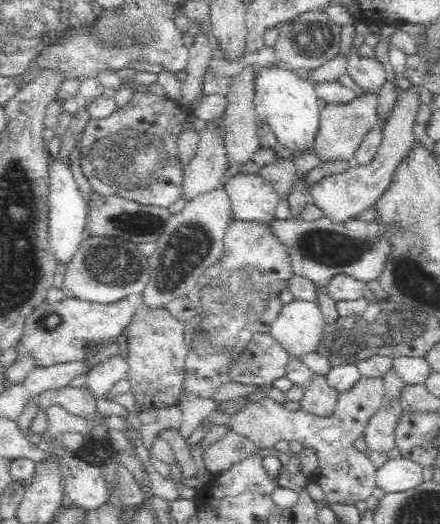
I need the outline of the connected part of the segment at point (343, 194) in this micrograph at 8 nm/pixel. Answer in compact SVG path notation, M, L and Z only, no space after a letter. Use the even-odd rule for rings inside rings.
M407 90L400 95L400 100L395 102L391 115L383 122L382 143L369 163L364 165L353 163L345 172L325 176L309 189L311 202L323 211L325 217L335 223L345 222L376 206L385 190L389 189L401 159L407 154L414 139L413 124L421 106L418 100L417 90Z

